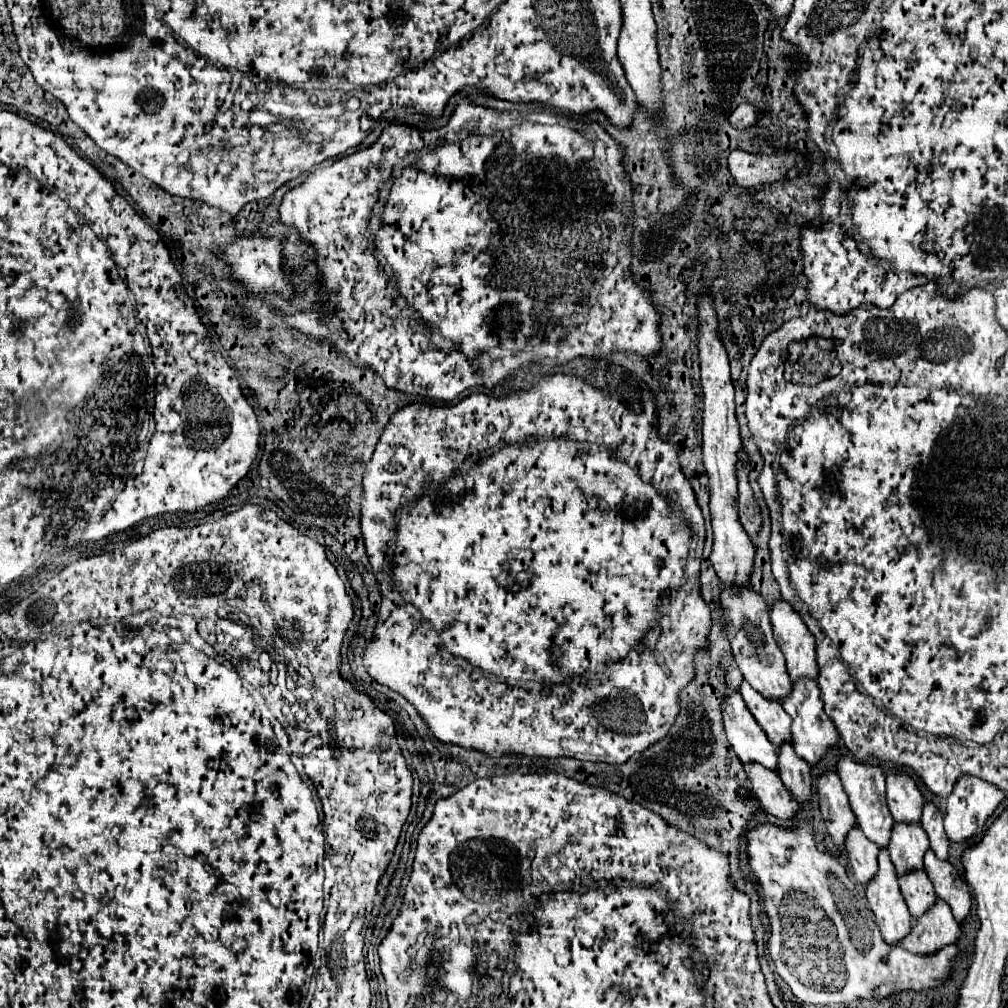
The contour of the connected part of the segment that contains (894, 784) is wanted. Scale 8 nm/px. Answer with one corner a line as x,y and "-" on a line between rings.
890,769
886,773
886,797
894,821
920,821
924,797
910,775
900,769

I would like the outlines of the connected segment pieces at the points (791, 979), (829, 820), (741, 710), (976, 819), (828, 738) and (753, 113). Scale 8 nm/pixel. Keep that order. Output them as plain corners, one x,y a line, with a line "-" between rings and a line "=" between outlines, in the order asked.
798,821
794,827
778,827
760,823
746,833
748,841
748,867
756,877
762,893
764,913
770,923
768,953
776,971
788,983
794,997
804,1005
840,1005
852,1003
858,997
882,999
904,989
932,989
942,985
950,973
950,961
958,953
956,945
942,947
936,955
912,955
906,949
890,949
884,943
880,929
872,919
866,897
862,897
850,881
846,867
830,853
820,851
814,839
814,827
810,821
=
824,771
818,777
816,789
818,789
820,811
822,811
826,829
832,835
834,845
842,851
844,837
856,825
856,817
848,807
848,797
844,795
844,789
836,771
=
738,691
724,695
722,719
728,741
742,763
756,761
768,769
776,769
776,747
772,747
764,731
756,727
756,719
748,715
744,699
=
962,775
956,781
956,787
952,791
952,795
946,799
946,815
944,815
944,829
948,833
948,837
952,841
966,841
972,835
980,833
984,829
986,819
994,813
994,809
1000,805
1000,801
1004,799
1004,791
992,787
990,783
984,783
978,777
972,775
=
800,679
792,683
792,691
788,693
788,699
784,699
784,711
792,717
792,747
794,751
806,759
810,765
814,765
828,747
836,745
838,741
838,731
832,723
832,719
828,719
828,715
824,713
824,703
820,699
820,689
818,683
812,679
=
744,103
744,105
738,105
734,111
732,111
732,127
736,129
746,129
750,125
754,125
754,121
758,119
758,109
752,107
750,103

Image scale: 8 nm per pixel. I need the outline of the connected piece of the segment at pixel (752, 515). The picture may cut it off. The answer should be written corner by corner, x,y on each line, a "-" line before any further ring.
740,451
740,463
738,463
738,503
740,503
740,521
742,521
744,529
748,531
748,535
750,535
752,541
754,541
754,537
756,537
760,525
762,525
762,519
760,519
760,509
758,509
754,497
752,497
752,489
750,489
750,485
748,485
748,471
742,469
742,461
744,461
744,459
746,459
746,453

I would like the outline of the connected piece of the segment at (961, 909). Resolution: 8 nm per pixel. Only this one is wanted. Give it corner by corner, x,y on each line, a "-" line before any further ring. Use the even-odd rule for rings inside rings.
928,849
924,855
924,869
926,869
930,881
934,883
936,895
942,897
950,905
956,921
962,923
964,917
970,913
972,897
970,897
968,885
962,881
962,877
954,869
954,865
950,861
936,859
934,851

